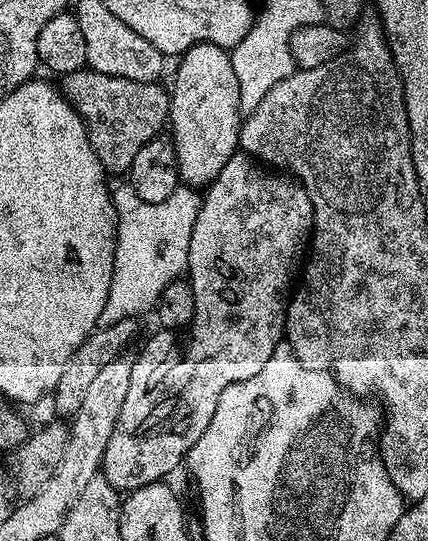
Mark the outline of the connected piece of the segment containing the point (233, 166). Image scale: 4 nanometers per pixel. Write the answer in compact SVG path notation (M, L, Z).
M236 153L233 157L229 157L229 161L225 161L225 169L221 169L221 173L217 173L217 177L206 188L202 200L203 204L197 213L197 225L193 225L191 258L189 260L189 282L195 298L193 321L190 327L186 328L185 333L180 333L175 329L156 330L155 339L149 340L144 345L143 356L132 362L129 394L125 396L125 405L121 405L121 417L117 417L117 429L113 429L113 437L109 437L109 445L105 449L101 473L120 493L130 493L136 491L138 487L166 480L168 478L166 475L178 463L180 466L184 462L185 457L193 449L195 442L201 437L201 433L205 433L205 429L209 429L209 421L213 421L213 413L217 409L217 401L221 397L221 393L227 391L230 383L248 380L249 377L256 376L261 369L265 369L265 361L269 361L269 357L273 357L273 353L285 339L285 324L287 321L285 304L288 302L289 292L293 287L291 274L294 273L295 266L297 266L296 271L300 266L305 255L305 244L310 240L315 226L315 210L309 193L303 188L303 184L290 174L276 173L274 170L260 165L250 155Z

